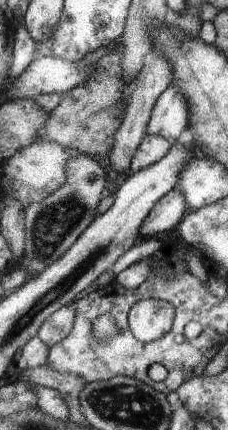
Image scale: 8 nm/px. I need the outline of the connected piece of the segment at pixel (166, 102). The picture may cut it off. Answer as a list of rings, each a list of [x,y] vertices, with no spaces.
[[[169,87],[155,105],[149,133],[163,135],[164,139],[177,142],[181,135],[189,130],[191,111],[193,109],[187,95],[177,87]]]

